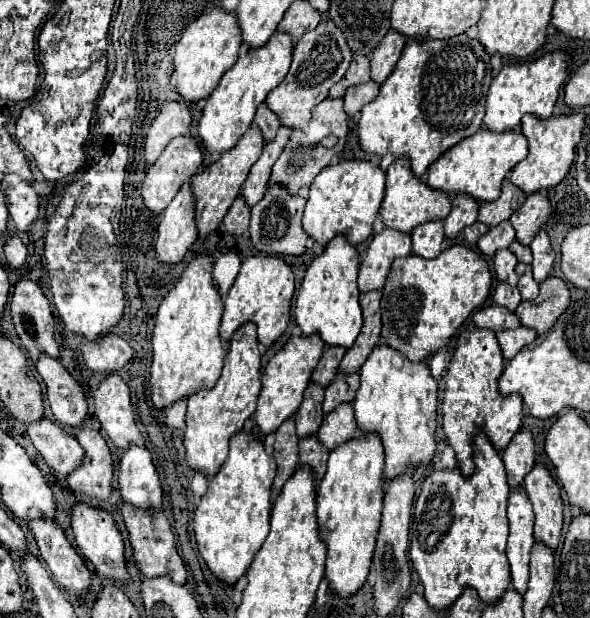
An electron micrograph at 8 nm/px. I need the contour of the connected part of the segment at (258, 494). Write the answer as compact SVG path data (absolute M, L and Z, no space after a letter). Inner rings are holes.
M241 431L229 441L229 457L221 465L219 473L209 479L207 493L201 497L199 507L193 515L193 531L199 555L203 557L209 571L227 585L235 585L241 575L249 569L255 553L261 549L269 531L269 511L271 511L271 483L275 477L275 459L265 453L265 447L253 435Z

